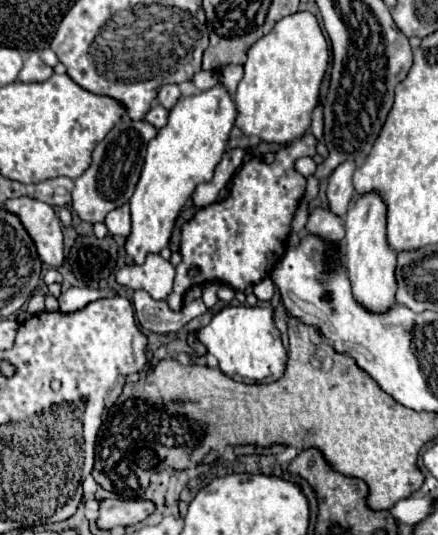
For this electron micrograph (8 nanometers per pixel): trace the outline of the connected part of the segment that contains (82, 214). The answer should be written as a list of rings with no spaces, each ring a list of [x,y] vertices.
[[[123,116],[111,128],[111,132],[95,146],[91,166],[75,180],[75,188],[73,188],[73,210],[79,214],[79,218],[83,222],[87,222],[87,224],[103,222],[105,216],[113,208],[119,208],[129,202],[129,198],[137,186],[141,168],[143,168],[145,148],[149,144],[149,140],[153,140],[153,136],[157,136],[157,130],[149,122],[145,122],[145,120],[135,122],[127,116]]]

